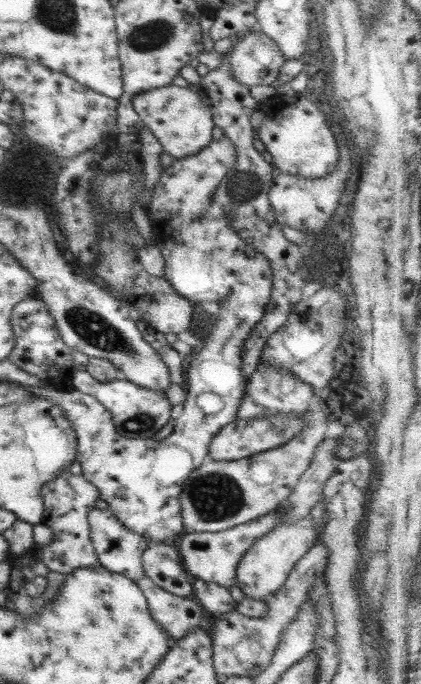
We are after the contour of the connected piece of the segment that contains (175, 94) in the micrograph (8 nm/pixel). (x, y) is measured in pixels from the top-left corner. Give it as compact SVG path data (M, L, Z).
M170 84L133 96L132 104L144 126L152 131L163 150L174 159L196 154L207 144L214 142L212 130L215 124L212 113L199 91Z

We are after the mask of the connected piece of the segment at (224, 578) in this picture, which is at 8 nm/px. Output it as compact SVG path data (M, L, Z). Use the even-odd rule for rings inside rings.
M283 502L279 508L274 509L272 512L256 520L250 520L250 522L228 528L228 530L221 530L220 532L183 533L177 545L184 569L188 571L194 579L200 578L206 582L215 582L227 589L234 586L237 581L236 568L240 560L242 560L244 553L256 540L262 538L262 536L269 533L273 527L280 524L281 518L288 505L289 503Z

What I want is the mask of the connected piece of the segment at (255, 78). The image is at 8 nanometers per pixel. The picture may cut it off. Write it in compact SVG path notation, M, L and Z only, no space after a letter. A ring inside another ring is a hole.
M258 28L249 32L244 38L239 39L228 59L231 66L231 76L238 83L242 83L248 88L255 85L274 87L274 84L277 83L280 67L286 60L285 56L279 51L278 45Z

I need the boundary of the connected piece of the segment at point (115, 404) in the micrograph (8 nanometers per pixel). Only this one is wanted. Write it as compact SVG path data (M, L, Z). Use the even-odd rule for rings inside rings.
M85 368L76 369L71 375L71 383L76 391L93 396L106 407L112 416L114 427L120 436L126 438L150 439L151 435L162 429L172 418L172 404L168 401L166 392L140 388L127 380L110 382L97 381Z

